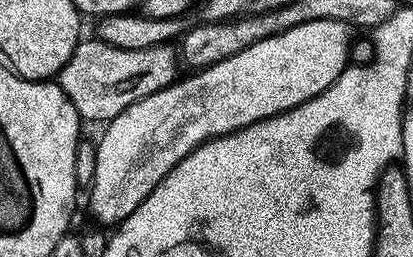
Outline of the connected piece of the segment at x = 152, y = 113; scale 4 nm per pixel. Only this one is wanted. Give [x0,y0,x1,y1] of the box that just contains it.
[89,19,353,227]

